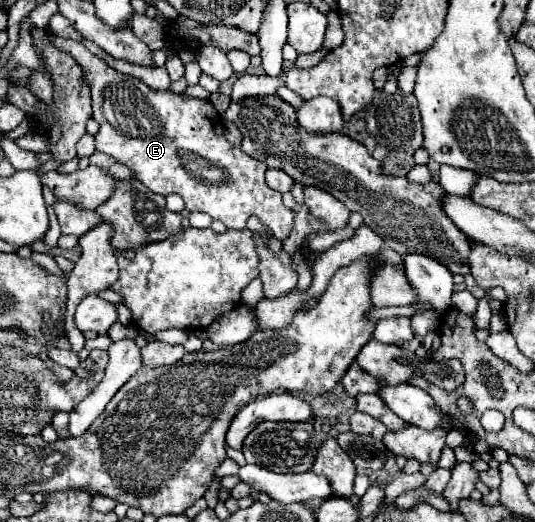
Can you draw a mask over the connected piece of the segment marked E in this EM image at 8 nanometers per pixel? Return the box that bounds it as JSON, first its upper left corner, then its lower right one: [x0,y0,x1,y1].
[52,38,294,240]

